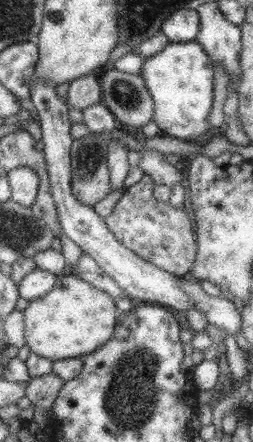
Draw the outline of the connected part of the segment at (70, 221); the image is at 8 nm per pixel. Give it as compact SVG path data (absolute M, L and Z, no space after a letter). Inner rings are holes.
M39 81L29 83L30 100L35 107L31 117L39 122L41 128L44 146L41 154L46 163L49 191L55 205L58 223L65 237L68 237L91 259L95 260L95 263L125 291L125 296L141 299L151 304L161 304L171 311L186 311L193 308L193 299L189 299L189 295L181 289L177 276L155 267L125 248L119 240L115 239L111 230L104 223L104 219L99 217L92 207L82 205L74 197L71 192L70 146L72 140L69 134L71 123L68 121L66 101L56 95L55 88L56 86L52 84L43 84Z

